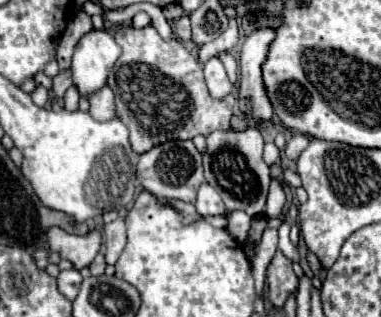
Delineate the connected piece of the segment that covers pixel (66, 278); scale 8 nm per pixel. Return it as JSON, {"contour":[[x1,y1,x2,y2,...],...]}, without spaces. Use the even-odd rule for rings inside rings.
{"contour":[[71,268,71,270,63,270,59,276,57,276,57,286,59,286,59,292,67,298,67,300,75,300,77,294,79,294,79,286,81,286,83,278,81,274]]}

